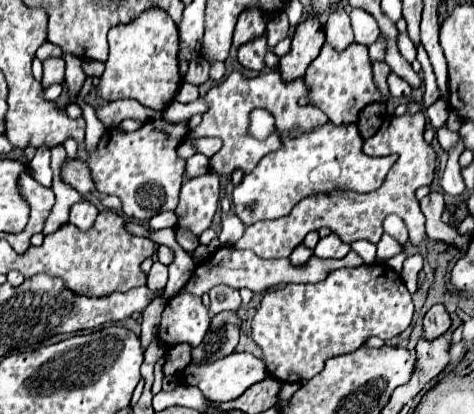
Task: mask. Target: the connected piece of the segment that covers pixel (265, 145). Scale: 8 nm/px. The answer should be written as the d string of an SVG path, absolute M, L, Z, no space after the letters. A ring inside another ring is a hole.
M233 70L229 76L225 76L223 82L211 86L211 90L203 96L209 108L203 114L203 122L193 132L195 136L219 136L223 140L223 148L209 160L211 170L217 172L219 176L229 176L233 170L243 170L245 174L249 174L255 170L255 166L267 152L273 152L275 148L283 146L283 138L281 138L283 132L291 132L291 130L311 132L319 126L327 124L329 122L327 116L323 116L323 112L319 112L319 108L315 108L315 104L305 104L305 106L297 104L297 100L301 96L307 96L307 92L311 92L311 88L307 88L307 84L303 84L303 76L299 80L291 80L291 84L287 84L283 80L283 76L279 76L277 70L269 70L255 78L247 78L239 70ZM253 108L265 108L275 116L277 132L273 132L267 140L255 140L247 132L249 112Z

